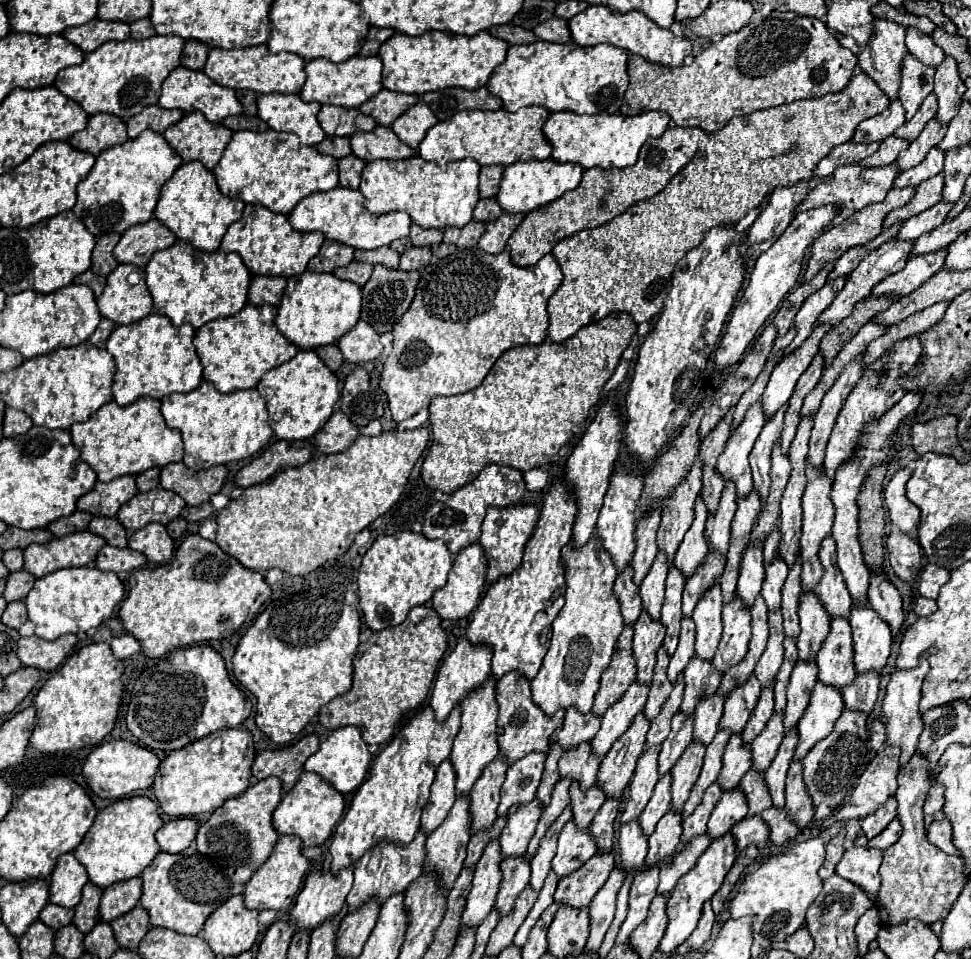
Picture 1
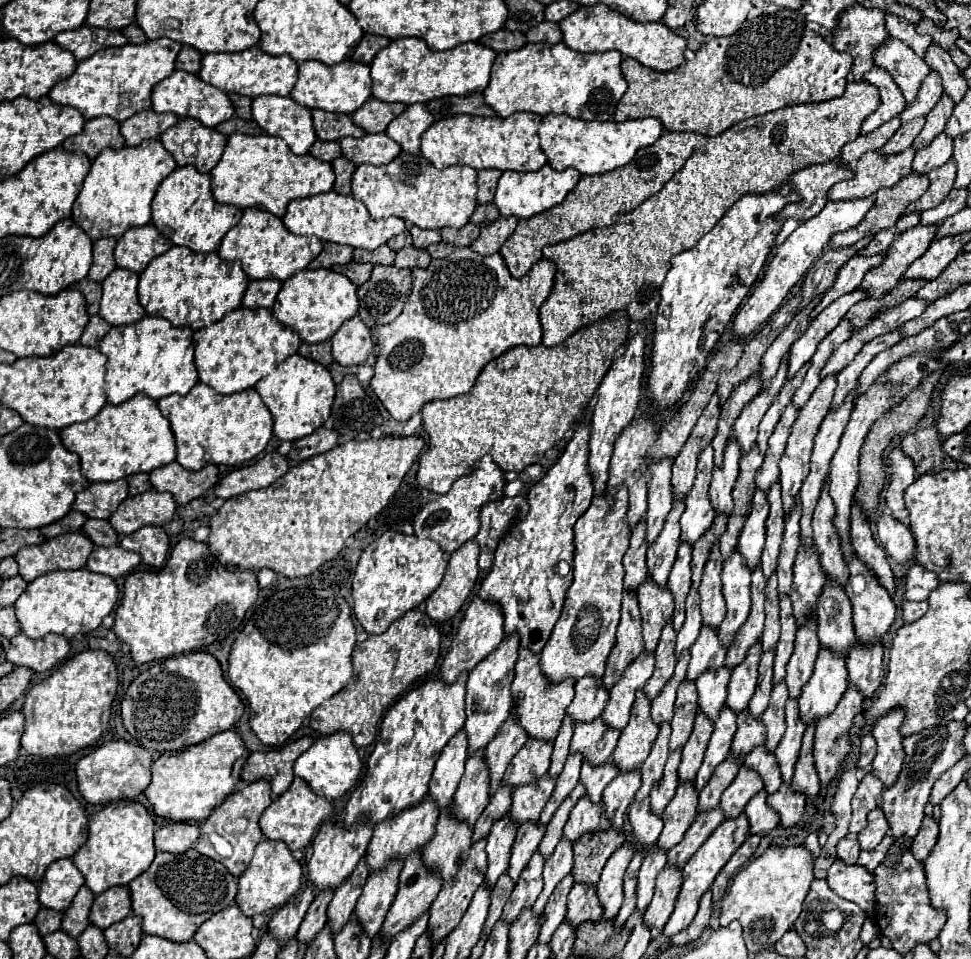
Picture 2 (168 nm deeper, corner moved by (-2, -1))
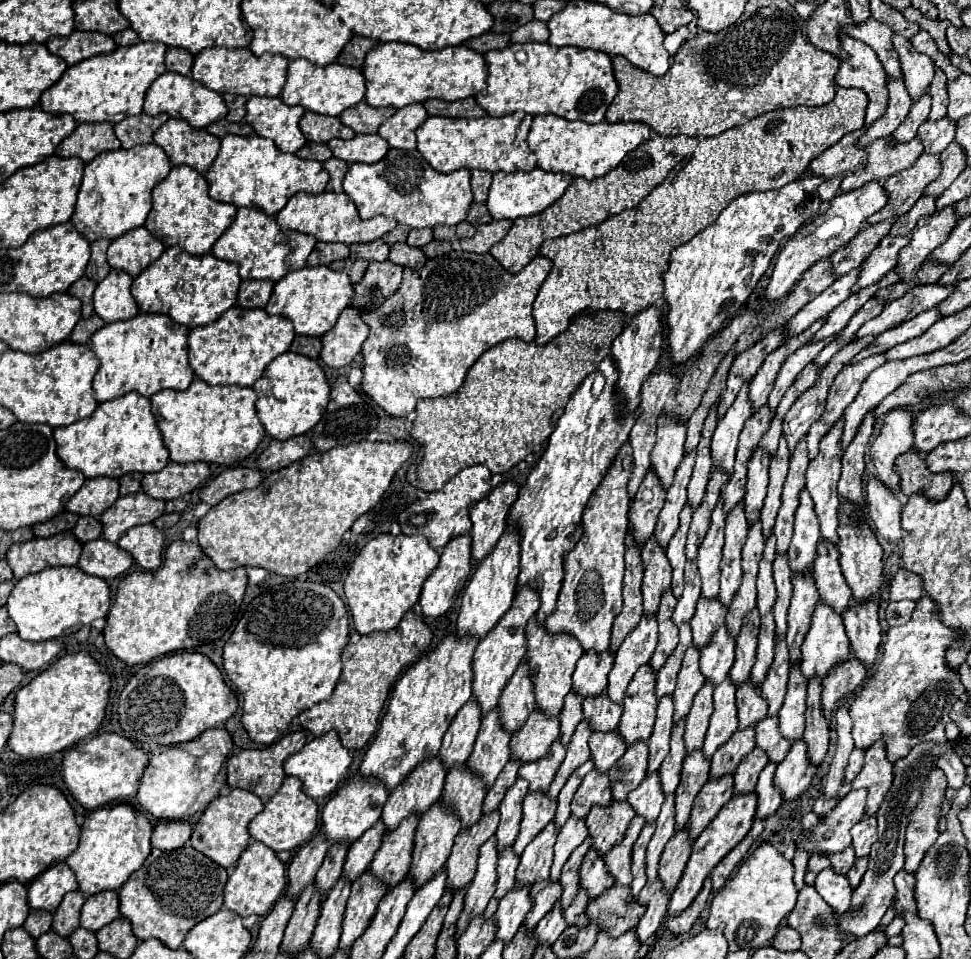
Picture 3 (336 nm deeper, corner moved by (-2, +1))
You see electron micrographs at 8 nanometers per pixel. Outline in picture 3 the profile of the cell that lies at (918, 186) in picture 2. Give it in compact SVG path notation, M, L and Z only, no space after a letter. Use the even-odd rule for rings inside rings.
M922 153L916 163L892 177L886 179L884 189L888 191L888 205L866 219L866 225L876 225L890 215L904 215L912 209L912 205L922 197L924 187L940 175L940 155Z

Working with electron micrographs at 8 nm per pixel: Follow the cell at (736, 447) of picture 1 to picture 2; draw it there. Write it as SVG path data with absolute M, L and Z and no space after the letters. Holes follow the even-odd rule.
M782 359L782 369L778 369L778 373L776 373L772 385L766 389L766 393L758 393L734 421L732 437L740 445L742 455L746 455L754 447L754 437L758 435L758 425L760 425L766 409L778 397L778 391L782 389L784 383L786 383L786 359Z

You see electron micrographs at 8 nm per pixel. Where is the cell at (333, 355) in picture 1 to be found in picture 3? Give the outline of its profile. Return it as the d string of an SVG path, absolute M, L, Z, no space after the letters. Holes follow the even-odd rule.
M296 335L292 345L290 345L290 351L292 353L298 353L298 355L306 355L310 359L318 359L320 355L320 339L318 337L304 337L304 335Z

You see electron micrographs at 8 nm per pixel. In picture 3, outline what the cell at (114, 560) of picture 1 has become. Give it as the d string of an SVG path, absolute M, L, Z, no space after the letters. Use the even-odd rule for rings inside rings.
M94 539L90 543L84 543L78 567L92 577L114 579L126 573L132 567L132 563L134 559L118 545L106 539Z

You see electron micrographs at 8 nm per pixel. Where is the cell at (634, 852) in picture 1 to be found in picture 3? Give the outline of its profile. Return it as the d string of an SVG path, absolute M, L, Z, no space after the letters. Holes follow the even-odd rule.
M648 773L644 781L628 793L628 803L634 807L638 815L642 815L646 821L654 821L658 817L658 811L664 803L664 793L660 785L658 773Z

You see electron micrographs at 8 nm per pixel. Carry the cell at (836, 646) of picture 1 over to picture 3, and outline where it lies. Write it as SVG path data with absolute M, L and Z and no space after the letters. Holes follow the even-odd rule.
M820 539L812 569L814 569L812 575L816 579L820 599L824 603L828 603L830 607L834 607L834 611L844 613L848 609L850 599L852 599L852 591L840 571L838 551L830 541Z

